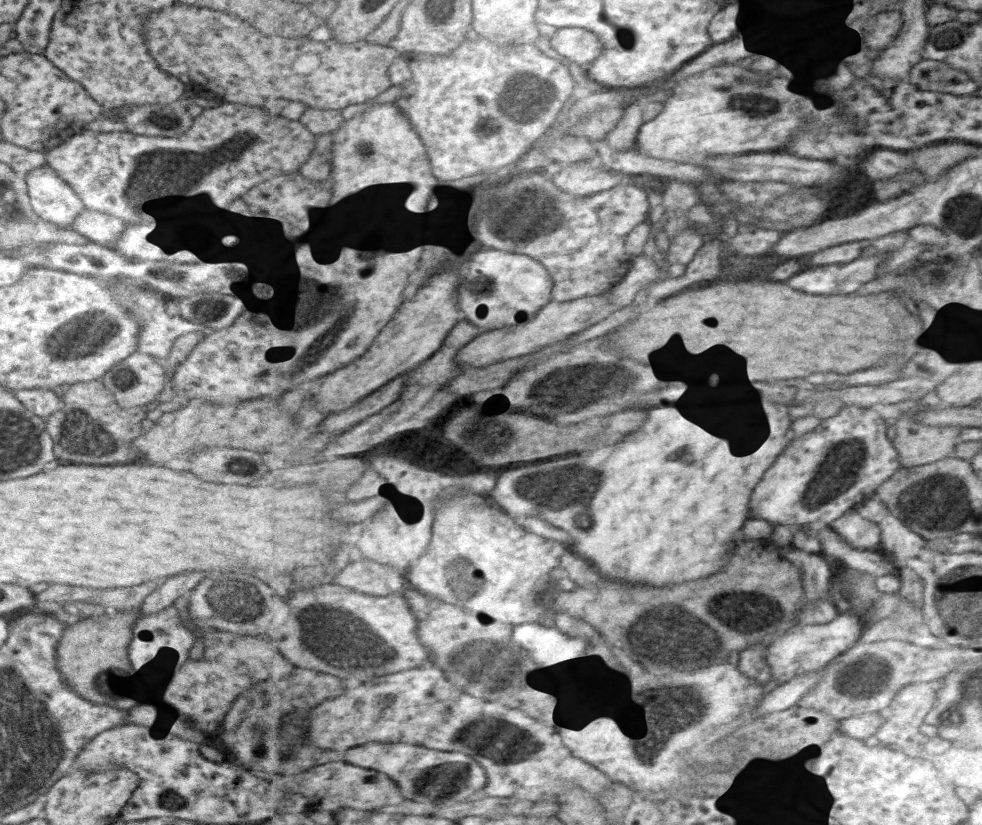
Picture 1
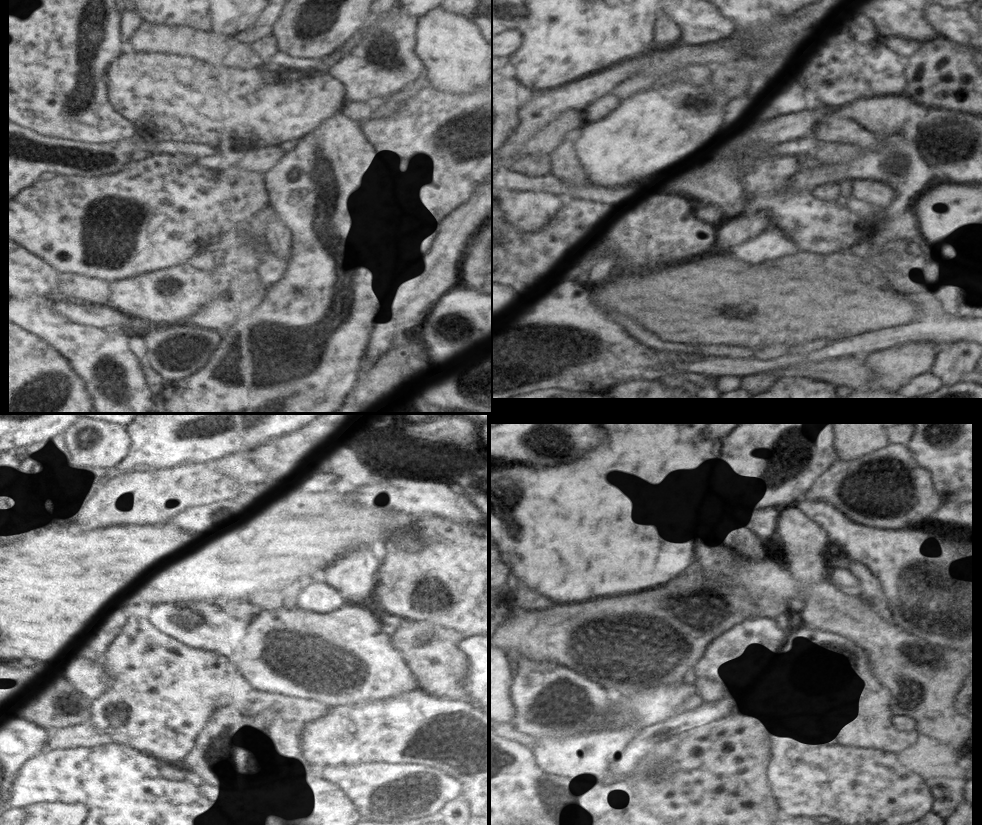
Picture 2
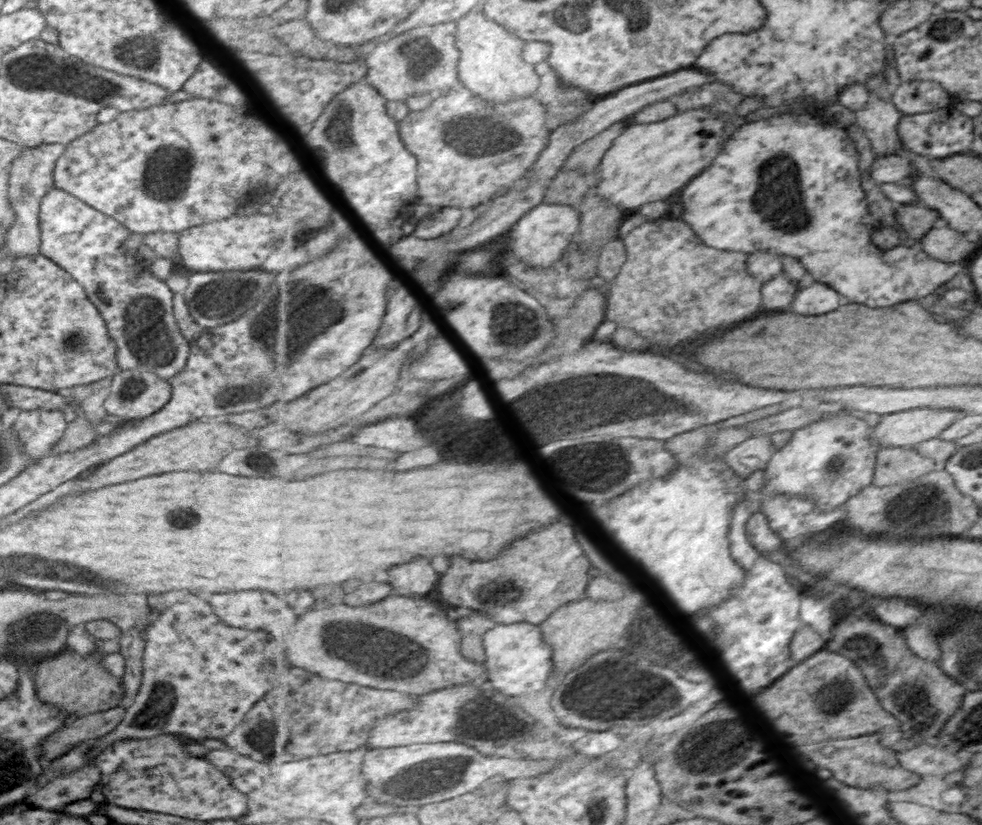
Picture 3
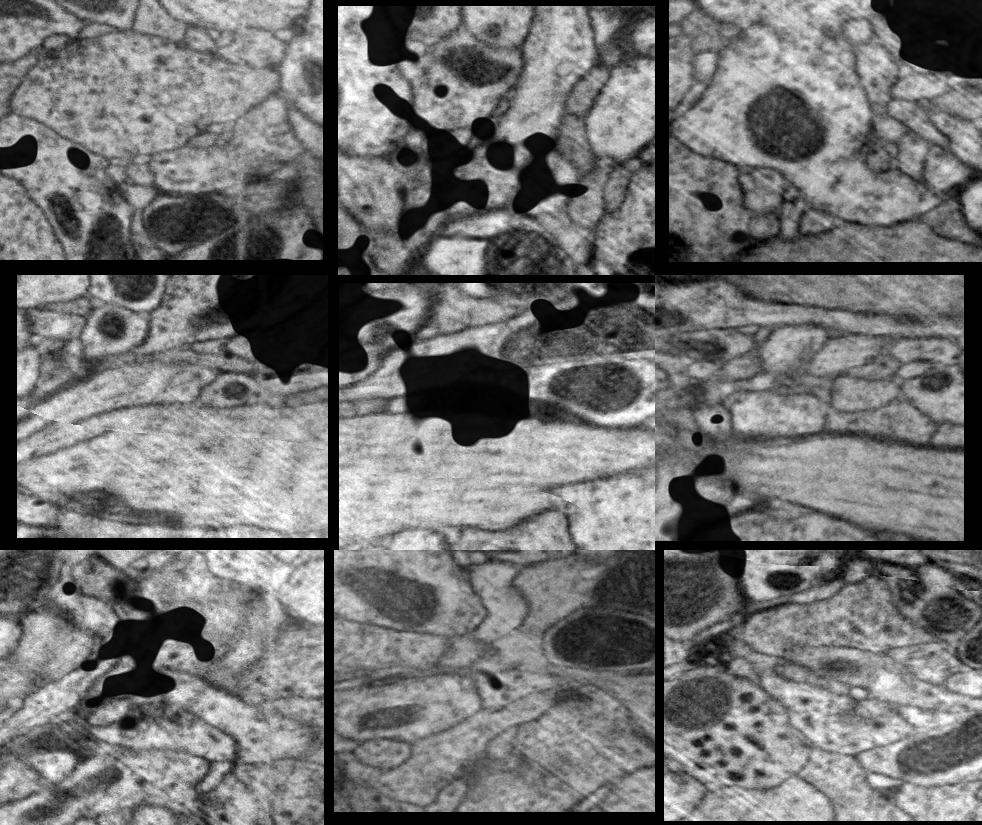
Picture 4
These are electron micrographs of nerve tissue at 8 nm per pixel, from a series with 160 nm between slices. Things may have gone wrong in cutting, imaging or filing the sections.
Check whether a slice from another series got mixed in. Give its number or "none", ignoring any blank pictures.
none

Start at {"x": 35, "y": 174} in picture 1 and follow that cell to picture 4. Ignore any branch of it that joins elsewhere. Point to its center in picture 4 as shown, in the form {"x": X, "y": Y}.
{"x": 85, "y": 209}

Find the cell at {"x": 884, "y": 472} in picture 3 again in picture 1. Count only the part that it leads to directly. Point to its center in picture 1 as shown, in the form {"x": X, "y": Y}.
{"x": 918, "y": 445}

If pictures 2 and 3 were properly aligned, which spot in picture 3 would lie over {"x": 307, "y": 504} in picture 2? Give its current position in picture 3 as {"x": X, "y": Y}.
{"x": 374, "y": 493}

